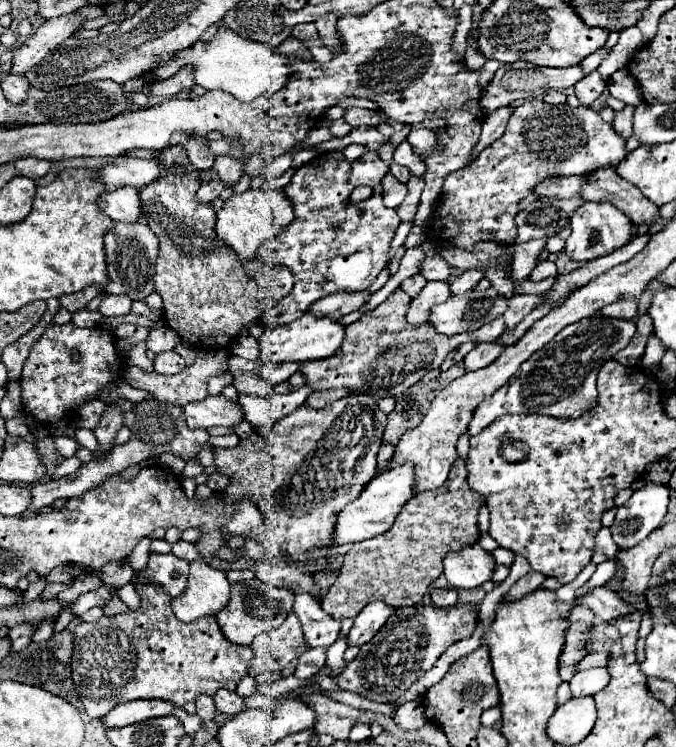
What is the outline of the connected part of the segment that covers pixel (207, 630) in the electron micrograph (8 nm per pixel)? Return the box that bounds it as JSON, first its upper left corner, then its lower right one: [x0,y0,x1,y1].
[71,582,253,718]

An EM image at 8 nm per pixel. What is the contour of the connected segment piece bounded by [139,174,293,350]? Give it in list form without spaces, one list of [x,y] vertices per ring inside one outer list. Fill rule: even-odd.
[[[169,174],[165,178],[161,178],[161,182],[151,182],[149,186],[143,186],[139,190],[141,194],[141,208],[143,208],[143,220],[147,222],[147,226],[151,228],[151,232],[157,236],[159,240],[159,258],[155,262],[155,292],[163,298],[163,316],[169,324],[171,330],[175,330],[185,342],[189,342],[193,348],[199,348],[199,350],[213,350],[213,348],[227,348],[235,336],[239,334],[241,326],[247,326],[251,324],[253,320],[257,320],[267,308],[275,306],[281,298],[285,298],[291,288],[293,288],[293,274],[289,274],[289,270],[285,270],[283,266],[269,266],[269,264],[263,264],[261,260],[253,260],[253,262],[245,262],[245,266],[237,266],[237,260],[233,258],[233,252],[231,250],[225,250],[225,244],[221,244],[221,238],[217,238],[213,226],[215,226],[215,212],[213,212],[213,206],[211,204],[199,204],[195,200],[195,192],[199,190],[199,182],[197,178],[169,178]]]

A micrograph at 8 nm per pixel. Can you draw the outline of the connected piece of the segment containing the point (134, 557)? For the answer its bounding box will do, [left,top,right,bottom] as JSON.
[129,537,151,571]

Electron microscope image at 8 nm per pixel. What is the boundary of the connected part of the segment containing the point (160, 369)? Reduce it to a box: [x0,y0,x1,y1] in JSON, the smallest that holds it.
[153,350,185,374]

